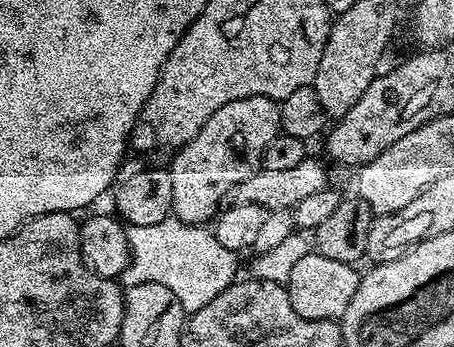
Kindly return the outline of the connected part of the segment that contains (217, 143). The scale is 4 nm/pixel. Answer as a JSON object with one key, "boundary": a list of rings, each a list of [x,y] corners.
{"boundary":[[[254,96],[225,102],[225,106],[197,130],[197,138],[172,155],[175,157],[169,163],[169,171],[173,178],[173,216],[190,225],[203,226],[214,221],[221,208],[219,200],[226,196],[228,199],[239,184],[253,178],[262,165],[265,146],[269,146],[279,133],[279,104],[276,101]]]}

